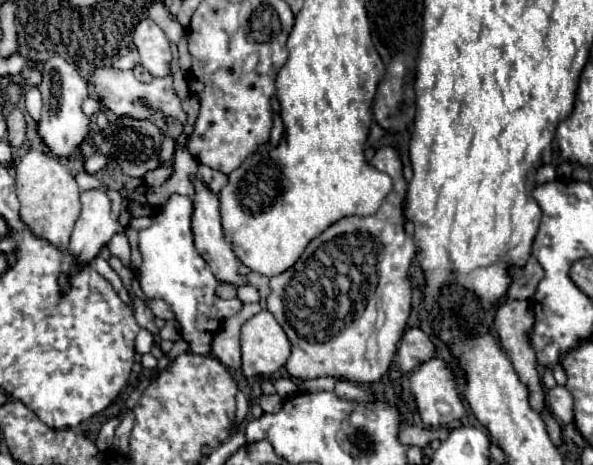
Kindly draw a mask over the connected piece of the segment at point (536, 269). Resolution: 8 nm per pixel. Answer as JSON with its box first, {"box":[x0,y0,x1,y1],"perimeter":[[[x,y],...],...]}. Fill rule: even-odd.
{"box":[507,257,543,299],"perimeter":[[[529,257],[527,265],[523,269],[513,271],[513,285],[509,287],[507,297],[509,299],[531,299],[535,295],[535,285],[543,279],[543,269],[535,261],[535,257]]]}

